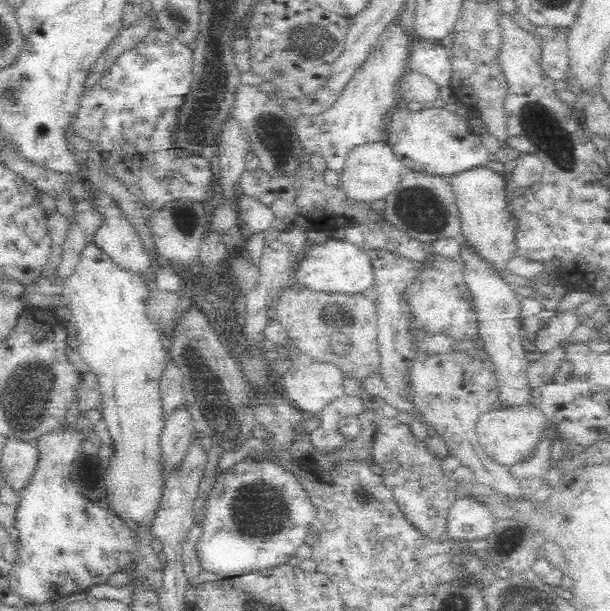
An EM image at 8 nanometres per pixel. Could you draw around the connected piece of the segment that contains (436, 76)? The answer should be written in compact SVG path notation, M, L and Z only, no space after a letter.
M413 40L408 68L427 76L440 88L449 87L452 80L452 63L447 43L429 45Z

